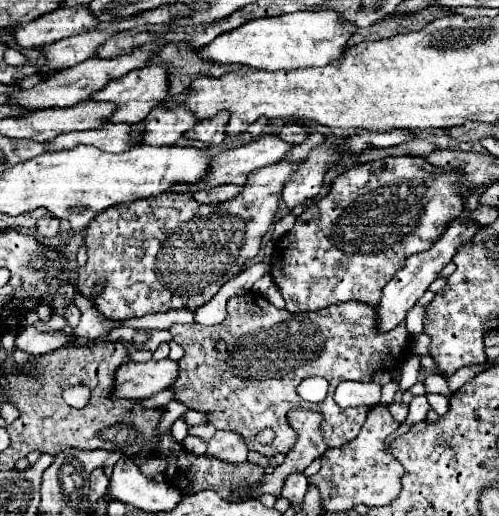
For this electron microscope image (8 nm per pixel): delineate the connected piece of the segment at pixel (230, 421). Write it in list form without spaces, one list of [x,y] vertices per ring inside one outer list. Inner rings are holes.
[[[247,292],[241,296],[233,296],[227,302],[227,320],[223,320],[223,324],[217,324],[217,326],[203,326],[197,322],[173,324],[169,328],[169,332],[173,334],[173,340],[185,350],[185,356],[179,360],[179,376],[177,376],[175,384],[171,386],[171,390],[177,392],[177,400],[181,400],[185,406],[189,406],[193,410],[207,412],[209,422],[217,430],[239,432],[245,438],[249,450],[257,450],[263,456],[287,454],[295,446],[297,432],[291,430],[291,424],[287,420],[287,412],[291,408],[307,408],[307,410],[321,412],[321,416],[323,416],[321,432],[323,432],[323,440],[328,447],[343,446],[345,442],[353,440],[359,434],[369,408],[347,408],[347,410],[339,408],[333,402],[333,392],[335,392],[337,384],[343,380],[369,382],[377,370],[391,372],[391,370],[395,370],[395,360],[397,360],[397,368],[399,368],[399,362],[403,360],[403,364],[405,364],[405,360],[409,358],[409,352],[407,352],[409,334],[405,330],[405,322],[395,326],[389,332],[381,332],[377,308],[369,306],[369,304],[359,304],[359,302],[346,302],[316,312],[293,314],[285,309],[275,308],[261,294]],[[217,340],[227,342],[229,354],[221,356],[215,352]],[[309,376],[321,376],[329,382],[327,398],[319,404],[305,402],[297,394],[297,386],[301,384],[301,380],[305,380]],[[265,428],[271,428],[275,432],[275,440],[267,446],[257,442],[257,434]]]

